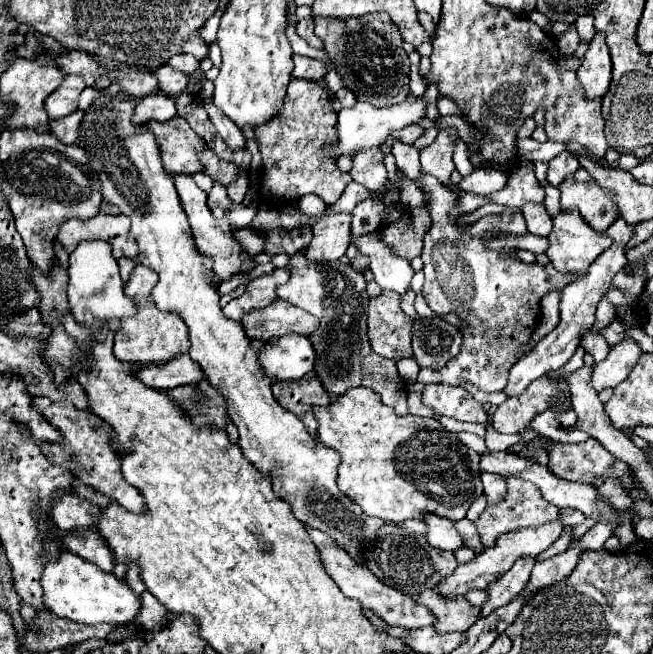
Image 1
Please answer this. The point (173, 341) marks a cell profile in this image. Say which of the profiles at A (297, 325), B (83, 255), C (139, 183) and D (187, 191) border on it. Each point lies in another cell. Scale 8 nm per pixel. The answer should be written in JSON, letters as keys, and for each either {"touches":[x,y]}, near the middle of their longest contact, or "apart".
{"A":"apart","B":{"touches":[132,300]},"C":{"touches":[165,310]},"D":"apart"}

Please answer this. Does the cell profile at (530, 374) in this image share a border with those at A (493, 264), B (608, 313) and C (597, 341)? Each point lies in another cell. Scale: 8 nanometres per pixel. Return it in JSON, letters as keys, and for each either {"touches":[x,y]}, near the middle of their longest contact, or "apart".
{"A":{"touches":[508,371]},"B":{"touches":[595,311]},"C":{"touches":[582,335]}}

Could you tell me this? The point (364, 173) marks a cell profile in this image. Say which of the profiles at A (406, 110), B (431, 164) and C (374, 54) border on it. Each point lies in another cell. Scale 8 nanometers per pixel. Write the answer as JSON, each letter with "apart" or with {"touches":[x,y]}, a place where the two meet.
{"A":{"touches":[366,149]},"B":"apart","C":"apart"}

